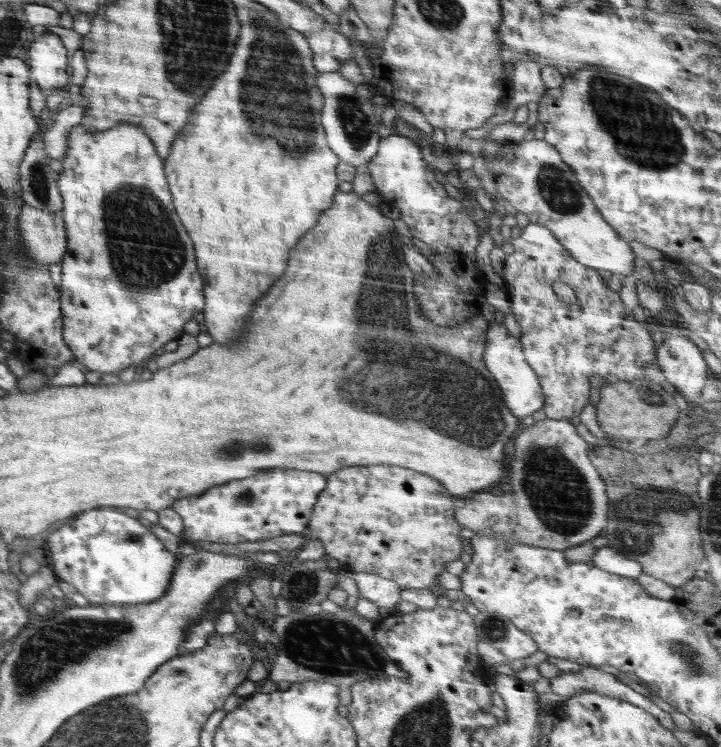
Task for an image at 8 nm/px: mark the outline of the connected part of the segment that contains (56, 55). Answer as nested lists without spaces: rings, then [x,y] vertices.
[[[45,32],[31,40],[27,64],[40,90],[47,96],[68,85],[69,52],[56,34]]]

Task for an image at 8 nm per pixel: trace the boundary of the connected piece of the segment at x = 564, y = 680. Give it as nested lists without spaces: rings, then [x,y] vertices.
[[[587,665],[578,671],[564,672],[550,679],[550,689],[556,694],[571,697],[586,691],[594,691],[600,695],[617,697],[630,704],[642,707],[659,720],[659,724],[670,731],[677,729],[672,715],[658,707],[646,692],[638,693],[627,683],[618,679],[615,671],[606,667]]]

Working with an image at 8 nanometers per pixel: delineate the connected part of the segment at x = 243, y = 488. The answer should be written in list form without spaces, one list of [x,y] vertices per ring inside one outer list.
[[[266,468],[259,471],[255,476],[246,479],[232,480],[226,484],[220,484],[208,488],[205,492],[197,495],[190,495],[174,501],[171,508],[181,517],[183,521],[182,536],[200,542],[236,544],[241,542],[254,542],[268,540],[285,534],[304,533],[312,508],[320,492],[324,491],[326,478],[314,472],[305,472],[291,469]]]

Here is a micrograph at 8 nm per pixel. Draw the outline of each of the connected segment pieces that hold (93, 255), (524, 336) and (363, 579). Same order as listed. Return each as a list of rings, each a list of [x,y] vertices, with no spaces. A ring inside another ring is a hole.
[[[118,123],[108,131],[88,131],[76,125],[66,137],[66,153],[56,186],[63,200],[67,250],[62,256],[60,304],[64,342],[89,370],[120,374],[131,364],[148,362],[167,342],[178,339],[182,327],[204,308],[204,280],[198,274],[192,240],[174,212],[166,184],[165,162],[144,129]]]
[[[531,222],[525,227],[522,227],[522,233],[520,236],[518,236],[515,240],[512,239],[509,243],[514,246],[514,252],[506,255],[506,258],[504,259],[504,280],[507,280],[505,284],[508,285],[507,292],[511,299],[512,315],[521,328],[519,341],[521,342],[524,356],[526,356],[526,362],[528,362],[528,364],[534,369],[534,372],[538,375],[538,380],[540,381],[540,386],[542,387],[545,396],[543,409],[547,418],[569,420],[573,416],[579,416],[584,406],[588,404],[588,398],[594,398],[590,395],[591,386],[589,378],[592,375],[601,375],[615,381],[632,380],[635,378],[640,378],[640,376],[647,376],[644,373],[644,368],[656,362],[657,345],[654,343],[655,339],[652,338],[642,323],[638,323],[638,321],[634,319],[632,311],[627,308],[624,303],[622,303],[619,292],[614,292],[608,288],[608,285],[606,285],[606,280],[604,280],[604,277],[600,275],[600,272],[597,272],[595,268],[590,268],[584,266],[584,264],[580,264],[580,262],[572,256],[572,253],[570,253],[567,248],[564,248],[564,245],[560,244],[548,228],[536,223]],[[554,282],[564,282],[564,284],[568,284],[568,286],[570,286],[576,294],[576,303],[568,304],[564,303],[564,300],[558,299],[556,293],[554,293],[554,290],[552,289],[552,284],[554,284]]]
[[[353,572],[349,574],[358,585],[362,598],[374,602],[379,608],[395,608],[401,601],[401,588],[392,580],[387,580],[370,572]]]

